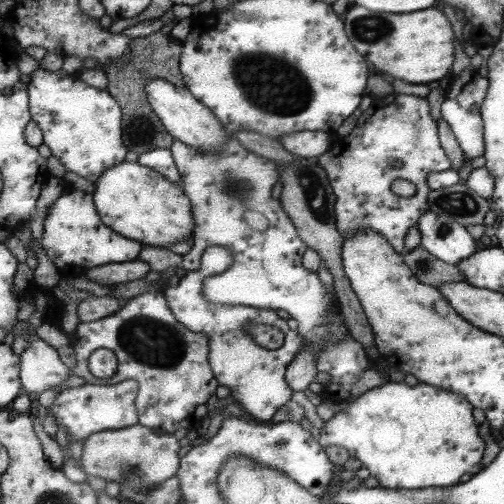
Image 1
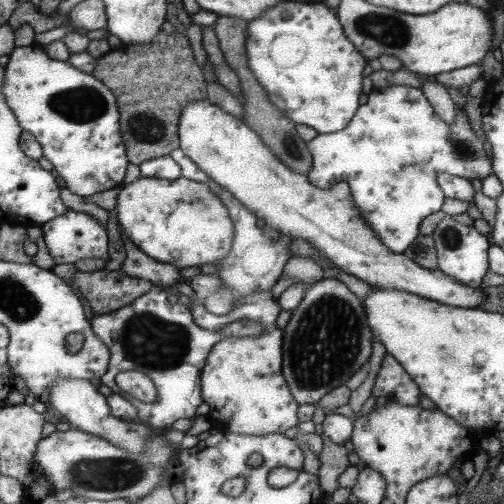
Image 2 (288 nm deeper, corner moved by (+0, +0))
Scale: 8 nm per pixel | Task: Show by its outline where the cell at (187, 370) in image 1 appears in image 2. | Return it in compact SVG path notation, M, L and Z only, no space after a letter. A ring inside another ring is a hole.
M153 286L147 294L137 298L133 304L115 310L111 314L99 314L91 318L93 334L109 348L109 370L99 378L101 386L107 386L111 394L125 396L139 412L139 424L145 424L155 430L171 430L177 420L191 420L195 410L203 400L201 394L201 374L205 366L207 354L211 354L213 344L221 344L225 338L255 338L263 334L263 324L255 320L237 320L223 328L203 330L195 326L189 314L189 306L183 304L167 304L165 292ZM121 372L141 372L153 380L157 390L155 402L141 402L123 392L115 378Z

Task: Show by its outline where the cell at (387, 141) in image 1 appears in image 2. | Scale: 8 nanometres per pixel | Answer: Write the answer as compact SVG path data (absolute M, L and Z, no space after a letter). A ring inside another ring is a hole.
M389 86L389 88L373 88L367 96L367 102L357 110L349 126L335 134L319 134L307 144L313 156L313 168L307 174L309 182L321 190L329 190L337 184L349 184L351 190L351 206L357 210L359 218L373 232L373 236L395 254L403 254L417 242L419 224L423 218L441 212L445 204L445 192L437 184L437 174L451 174L459 178L487 178L493 174L493 166L489 166L489 158L485 156L481 142L469 130L467 116L457 112L455 122L445 124L435 112L423 90L415 90L411 86Z

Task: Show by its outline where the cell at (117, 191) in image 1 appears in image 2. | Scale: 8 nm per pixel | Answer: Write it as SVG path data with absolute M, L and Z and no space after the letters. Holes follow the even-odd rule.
M141 176L131 184L121 184L115 200L115 218L123 236L157 262L181 268L219 262L233 246L233 222L207 184L187 178L163 180Z

